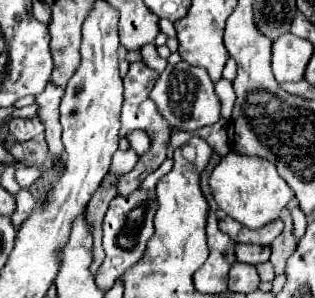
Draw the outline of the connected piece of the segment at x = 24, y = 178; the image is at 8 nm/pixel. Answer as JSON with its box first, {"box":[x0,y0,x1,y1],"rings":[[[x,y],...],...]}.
{"box":[16,167,40,189],"rings":[[[18,167],[16,169],[16,181],[28,189],[32,183],[36,183],[40,179],[40,169],[32,169],[32,167]]]}

